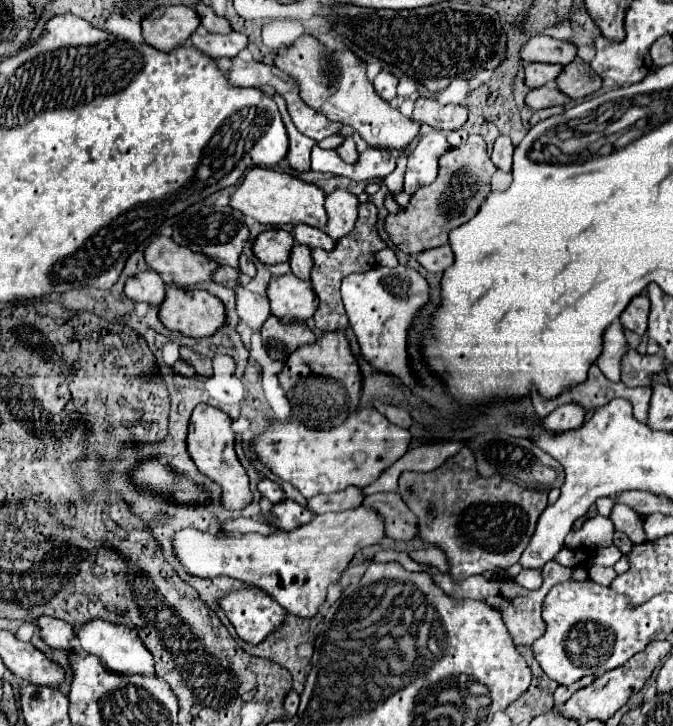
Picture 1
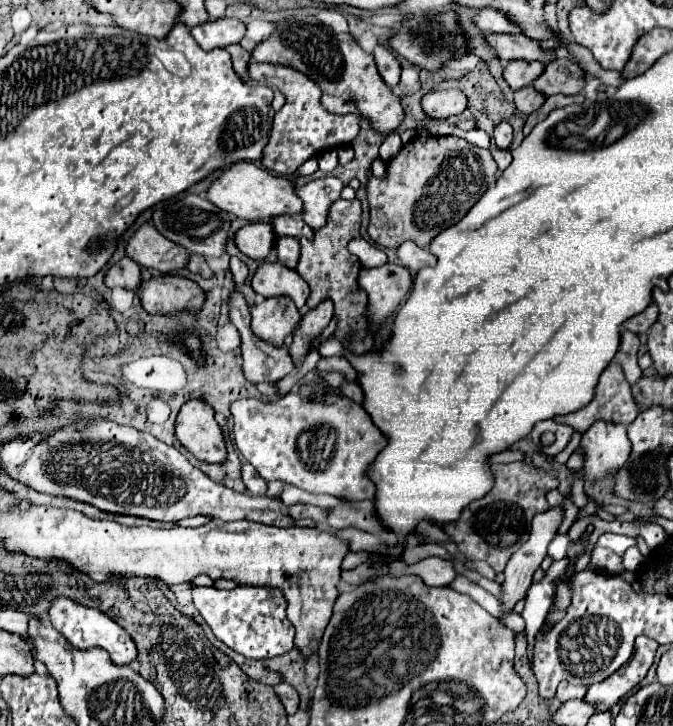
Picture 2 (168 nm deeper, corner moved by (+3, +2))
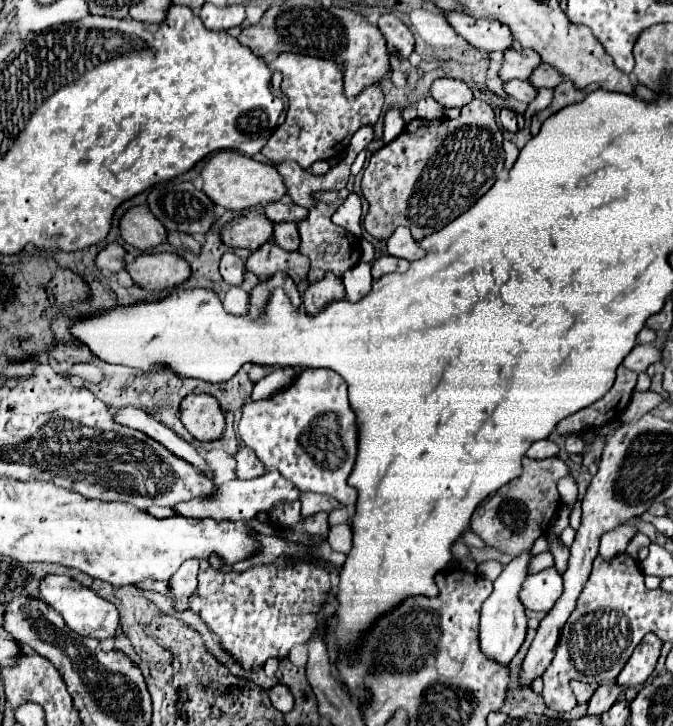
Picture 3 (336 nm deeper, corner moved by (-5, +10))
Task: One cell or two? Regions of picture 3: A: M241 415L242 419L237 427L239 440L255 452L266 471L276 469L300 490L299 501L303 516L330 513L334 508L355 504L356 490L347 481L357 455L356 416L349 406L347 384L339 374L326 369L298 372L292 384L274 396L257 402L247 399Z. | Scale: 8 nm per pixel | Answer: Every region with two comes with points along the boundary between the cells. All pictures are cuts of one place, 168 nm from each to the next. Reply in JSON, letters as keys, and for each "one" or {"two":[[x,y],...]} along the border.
{"A":{"two":[[301,493],[322,493],[332,497],[342,505]]}}

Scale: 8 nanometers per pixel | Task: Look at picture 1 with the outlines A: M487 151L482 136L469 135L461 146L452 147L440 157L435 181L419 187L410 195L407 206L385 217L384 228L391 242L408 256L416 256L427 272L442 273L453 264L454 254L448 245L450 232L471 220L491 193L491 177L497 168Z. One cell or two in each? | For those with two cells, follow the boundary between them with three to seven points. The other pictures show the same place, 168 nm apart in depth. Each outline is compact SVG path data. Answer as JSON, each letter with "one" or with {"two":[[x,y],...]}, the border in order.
{"A":{"two":[[447,244],[423,249],[415,255]]}}

